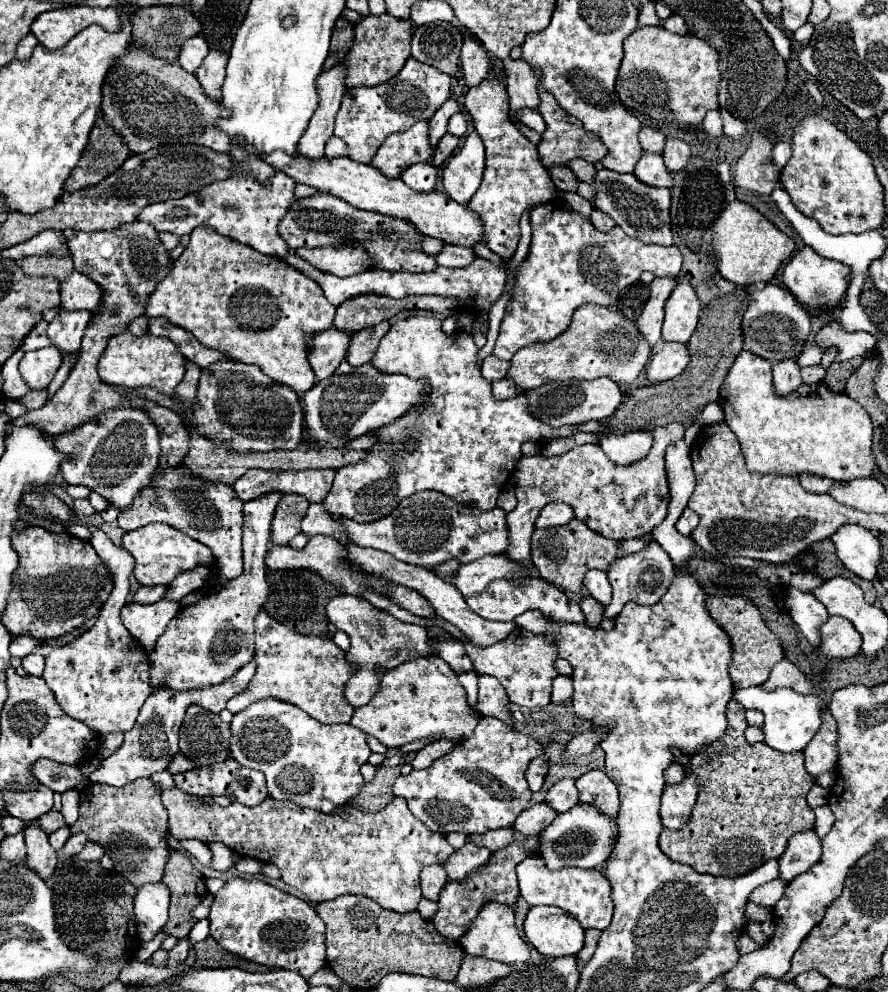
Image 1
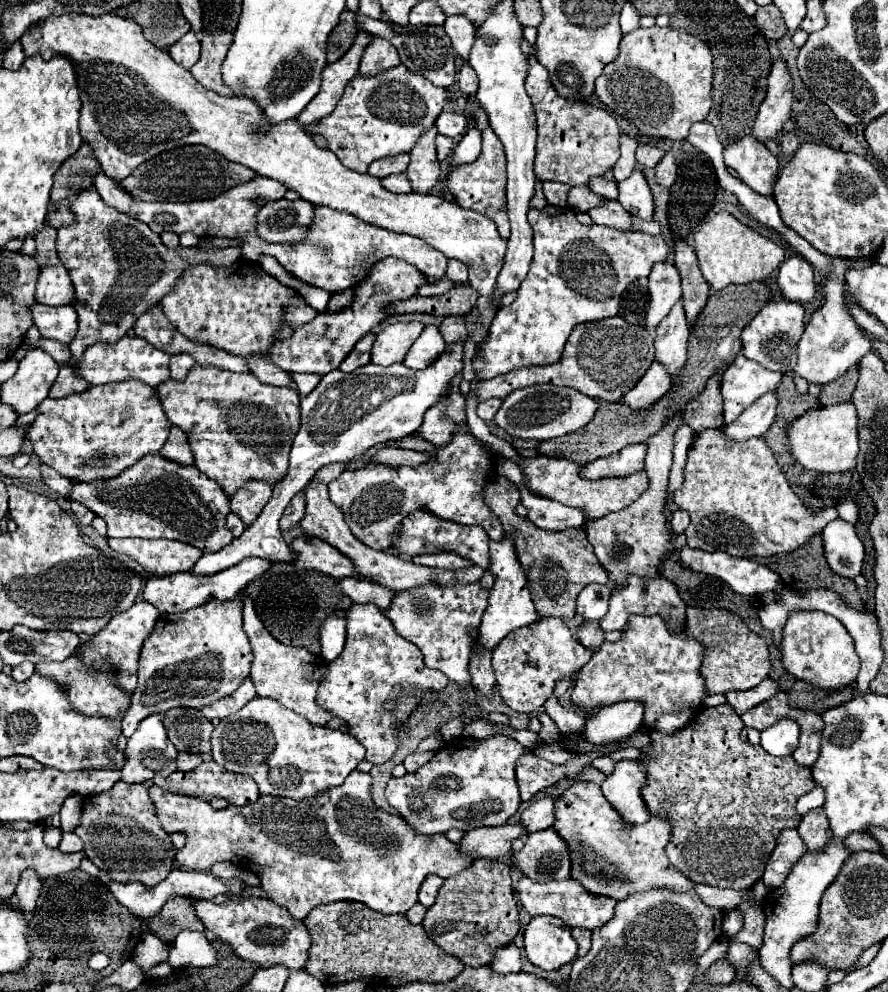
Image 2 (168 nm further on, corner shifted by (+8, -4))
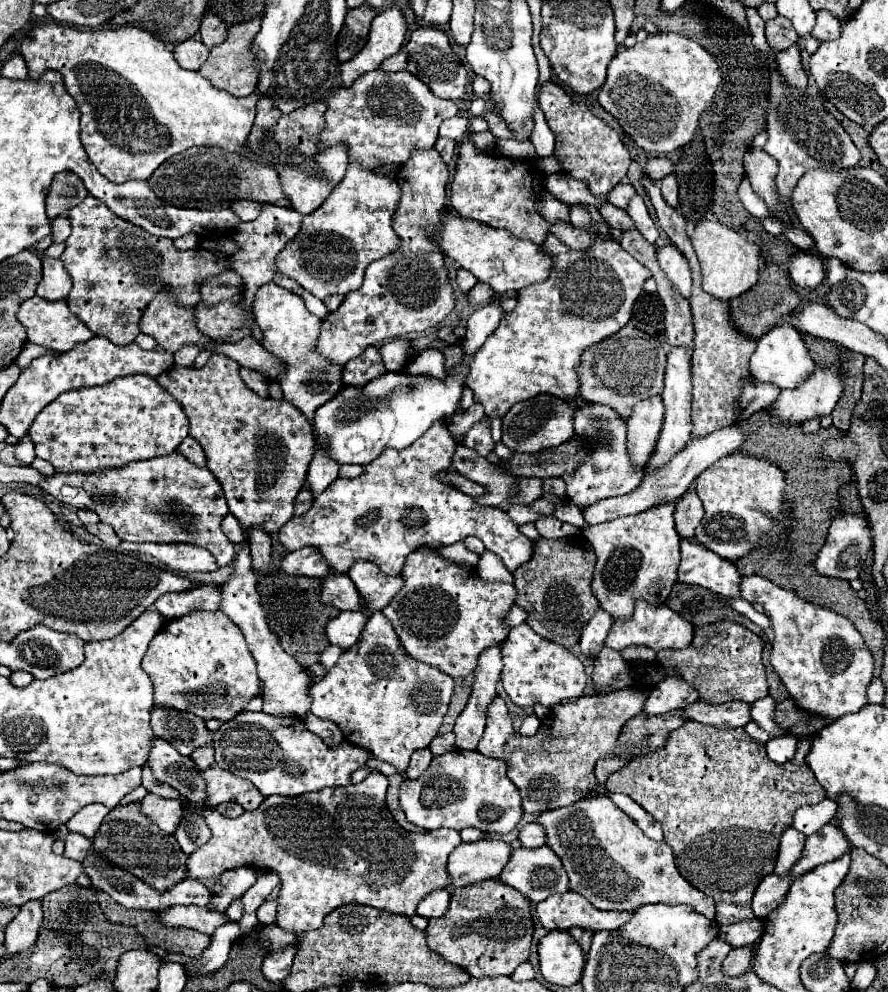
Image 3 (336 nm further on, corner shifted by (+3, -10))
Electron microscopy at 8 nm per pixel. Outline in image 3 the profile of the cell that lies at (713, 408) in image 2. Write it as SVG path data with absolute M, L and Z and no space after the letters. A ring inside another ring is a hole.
M649 177L643 179L643 185L651 197L651 203L657 213L657 221L667 233L669 241L685 255L689 261L691 273L693 273L693 295L689 299L691 303L691 315L693 315L693 329L695 329L695 341L693 341L693 435L695 437L705 437L717 429L723 429L727 425L735 423L733 417L733 407L741 395L741 379L749 375L749 357L755 351L755 341L747 339L739 331L731 327L729 321L729 305L721 299L713 299L713 295L705 293L701 287L701 269L699 269L699 259L693 251L693 245L687 237L687 221L683 215L679 215L673 207L665 203L661 197L659 185L651 181Z

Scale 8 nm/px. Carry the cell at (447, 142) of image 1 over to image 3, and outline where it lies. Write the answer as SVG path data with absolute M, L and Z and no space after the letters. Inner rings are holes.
M439 137L437 139L437 143L435 143L435 149L439 151L439 155L443 157L443 161L445 163L449 163L451 159L453 159L453 155L455 155L455 141L453 139L445 139L445 137Z

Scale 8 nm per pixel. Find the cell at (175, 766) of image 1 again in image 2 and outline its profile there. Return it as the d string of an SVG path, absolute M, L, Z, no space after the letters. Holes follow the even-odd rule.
M180 753L176 763L178 763L180 771L192 771L196 765L202 763L202 755L198 755L198 753Z

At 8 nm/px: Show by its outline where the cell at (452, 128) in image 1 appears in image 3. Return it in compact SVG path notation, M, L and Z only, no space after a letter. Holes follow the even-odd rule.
M451 117L451 119L443 121L441 129L439 129L439 135L461 143L469 135L469 119L465 119L465 117Z

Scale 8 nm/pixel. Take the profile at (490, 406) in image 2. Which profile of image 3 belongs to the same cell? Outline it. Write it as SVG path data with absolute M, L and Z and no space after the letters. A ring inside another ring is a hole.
M483 417L481 421L477 421L477 423L467 431L467 435L465 435L465 439L463 439L463 445L475 449L475 451L477 451L479 455L483 455L483 457L487 457L487 455L493 451L495 443L493 443L493 439L491 439L489 417Z

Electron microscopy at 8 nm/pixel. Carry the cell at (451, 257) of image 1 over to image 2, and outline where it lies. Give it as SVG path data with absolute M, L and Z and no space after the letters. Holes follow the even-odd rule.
M450 259L448 261L448 271L446 271L446 277L454 283L466 283L468 281L468 269L462 261L456 261L456 259Z

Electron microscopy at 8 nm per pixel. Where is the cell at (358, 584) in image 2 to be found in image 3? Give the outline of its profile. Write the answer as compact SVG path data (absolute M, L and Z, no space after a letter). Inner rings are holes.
M335 573L323 579L321 601L335 605L341 611L361 611L361 597L357 595L357 587L353 587L353 581L343 573Z

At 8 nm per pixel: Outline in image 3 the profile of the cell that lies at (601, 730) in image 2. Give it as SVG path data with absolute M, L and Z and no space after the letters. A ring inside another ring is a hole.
M665 679L651 687L651 693L643 705L645 715L663 715L675 709L683 709L685 705L697 701L699 693L687 683L679 679Z

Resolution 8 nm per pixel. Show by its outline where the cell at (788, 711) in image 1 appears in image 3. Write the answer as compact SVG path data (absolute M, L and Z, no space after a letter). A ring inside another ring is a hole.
M781 735L781 737L771 737L765 745L767 755L775 763L787 763L793 759L797 747L797 737L795 735Z

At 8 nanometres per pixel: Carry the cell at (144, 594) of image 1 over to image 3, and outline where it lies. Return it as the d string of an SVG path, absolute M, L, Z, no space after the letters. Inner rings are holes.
M199 585L183 593L165 593L155 601L155 609L165 619L189 615L193 611L217 611L221 607L221 585Z

